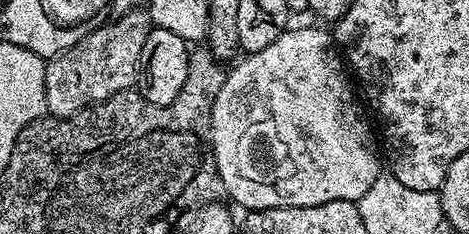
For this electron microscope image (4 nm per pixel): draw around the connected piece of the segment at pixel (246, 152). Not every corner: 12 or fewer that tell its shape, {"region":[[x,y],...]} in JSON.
{"region":[[332,34],[228,70],[209,143],[254,212],[355,203],[381,157]]}

